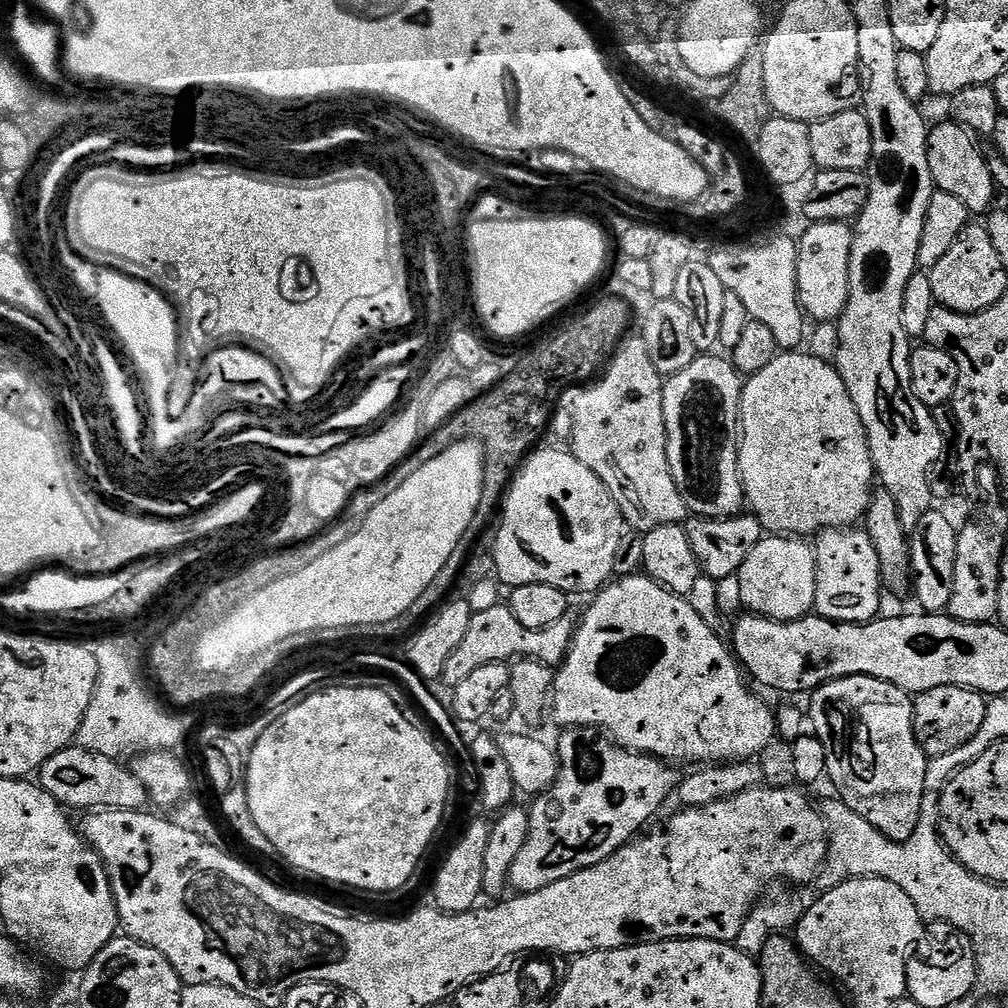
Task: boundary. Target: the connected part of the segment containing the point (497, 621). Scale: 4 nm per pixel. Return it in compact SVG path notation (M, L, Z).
M507 603L492 604L489 608L473 611L470 618L470 627L466 630L462 642L454 649L454 654L450 654L452 660L447 660L445 666L445 676L456 687L458 682L463 680L478 670L478 666L490 666L490 662L515 661L517 658L527 658L537 660L549 666L559 666L563 664L568 647L572 645L572 636L578 627L577 621L571 615L562 617L554 626L546 626L542 630L530 630L514 618L514 614L508 608Z

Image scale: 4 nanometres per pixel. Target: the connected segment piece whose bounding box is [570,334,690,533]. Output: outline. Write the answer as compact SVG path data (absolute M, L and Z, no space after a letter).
M629 335L616 349L616 355L612 357L603 375L581 388L584 389L572 400L570 451L578 458L578 462L582 462L582 466L594 470L606 490L610 490L620 513L624 515L625 525L629 529L646 533L658 526L684 524L690 513L668 461L668 431L662 414L664 380L662 373L654 366L643 335Z

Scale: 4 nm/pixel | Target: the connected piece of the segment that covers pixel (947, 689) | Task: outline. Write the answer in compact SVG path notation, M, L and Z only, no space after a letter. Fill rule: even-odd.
M938 686L934 690L919 693L913 699L914 734L929 758L950 754L958 746L966 746L978 730L982 730L982 718L986 718L988 700L980 692L958 686Z

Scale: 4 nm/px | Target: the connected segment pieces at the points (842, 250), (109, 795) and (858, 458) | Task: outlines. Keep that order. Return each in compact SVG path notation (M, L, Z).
M843 220L822 221L820 223L809 223L808 229L798 236L796 249L798 250L798 294L800 304L804 307L813 321L839 321L840 315L844 313L844 307L850 294L850 250L852 249L853 229Z
M69 746L58 750L54 758L46 758L38 773L38 783L65 809L88 808L84 810L103 810L121 808L123 812L138 812L149 807L148 791L142 782L120 760L112 760L102 754L94 754L79 746Z
M788 350L778 354L762 370L743 381L740 394L740 477L744 479L744 494L747 503L752 504L751 511L765 529L772 534L791 534L796 538L808 538L825 528L846 528L856 526L863 521L868 504L874 495L874 469L872 455L868 445L868 435L862 426L862 418L858 418L858 410L846 390L846 382L842 382L840 371L827 360L819 360L804 350Z

